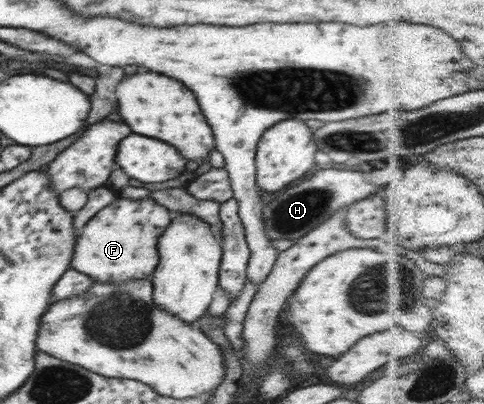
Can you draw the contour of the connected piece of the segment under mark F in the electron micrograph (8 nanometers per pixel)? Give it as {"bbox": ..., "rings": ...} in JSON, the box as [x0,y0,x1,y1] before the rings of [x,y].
{"bbox":[71,200,171,282],"rings":[[[115,200],[85,224],[79,242],[75,244],[71,266],[97,282],[147,280],[158,265],[157,240],[169,222],[171,216],[167,208],[153,200]]]}

